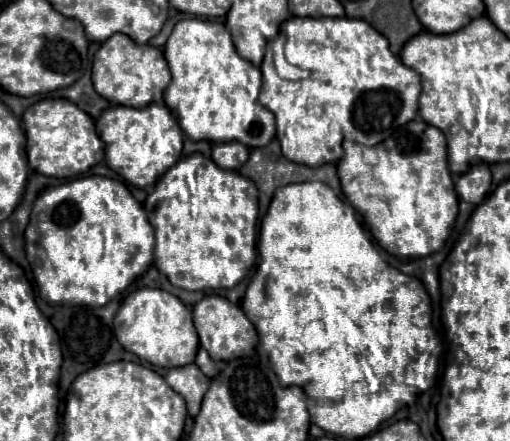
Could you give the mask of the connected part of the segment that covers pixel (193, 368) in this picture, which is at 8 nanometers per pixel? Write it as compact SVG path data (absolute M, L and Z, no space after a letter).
M191 363L185 367L169 369L165 375L165 381L185 399L189 415L195 417L199 413L203 395L209 387L209 377L205 377L203 371L195 363Z

